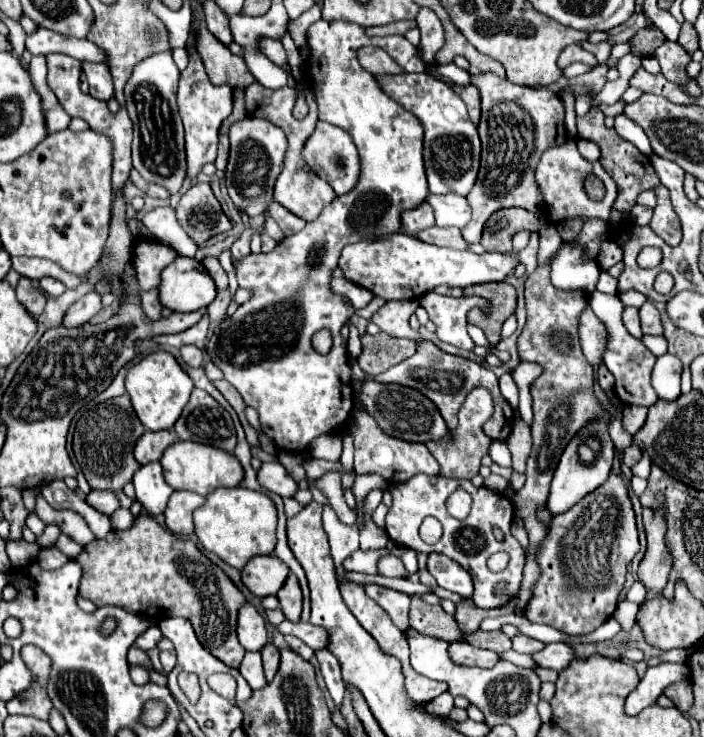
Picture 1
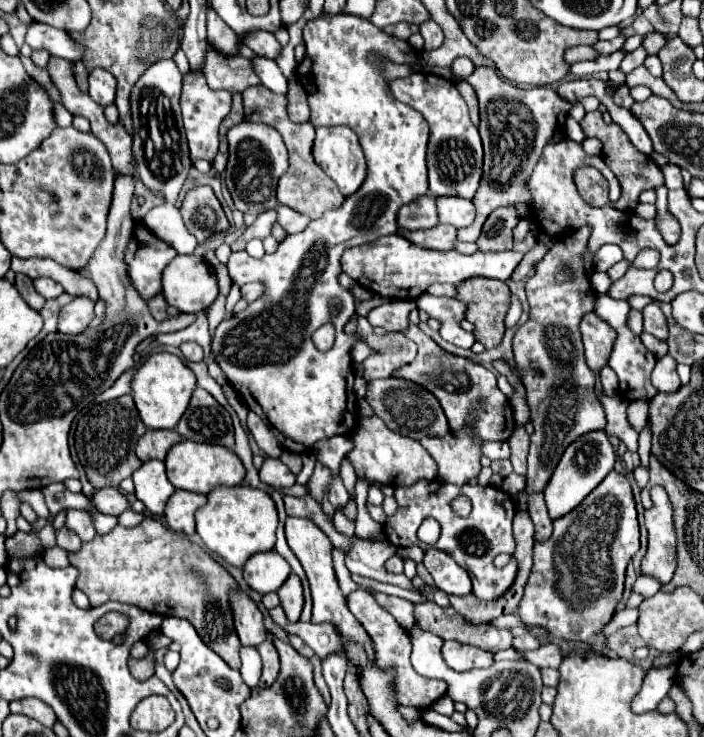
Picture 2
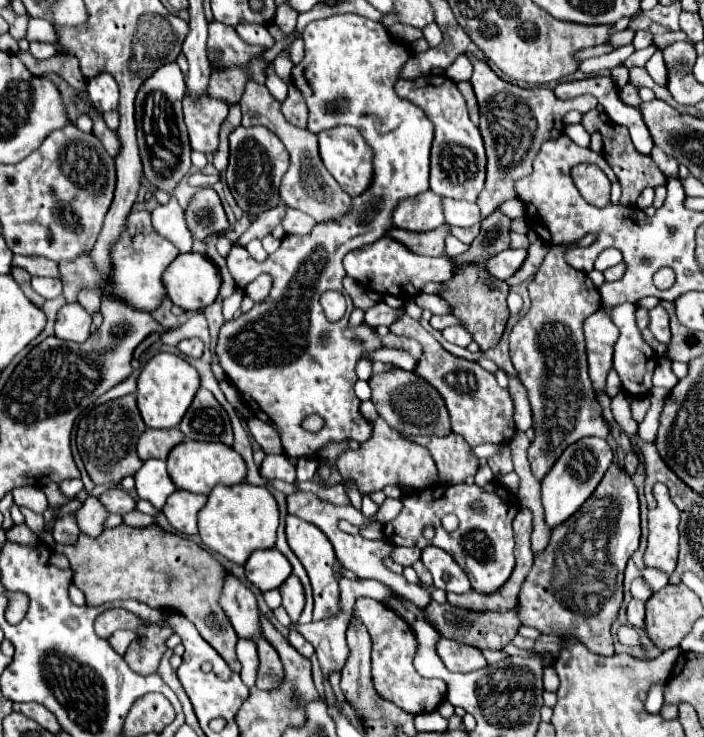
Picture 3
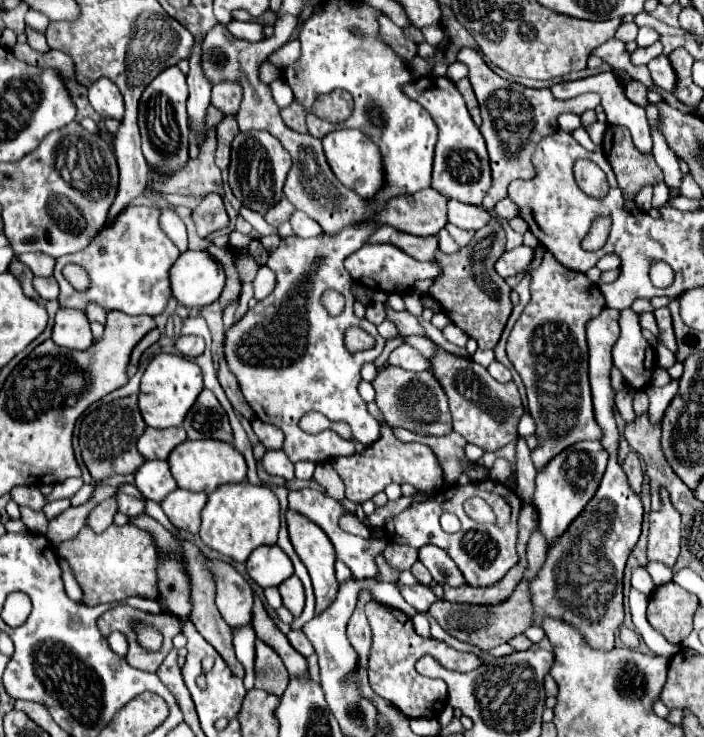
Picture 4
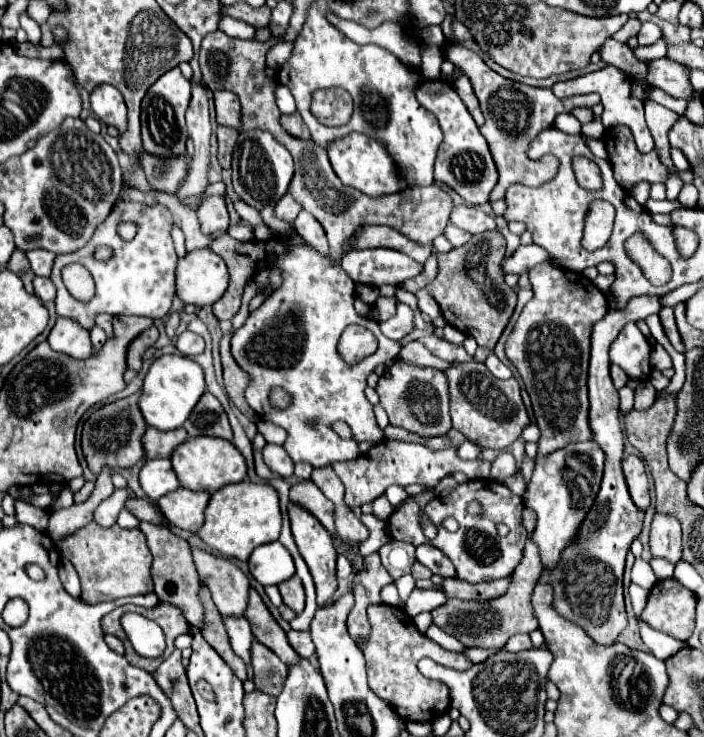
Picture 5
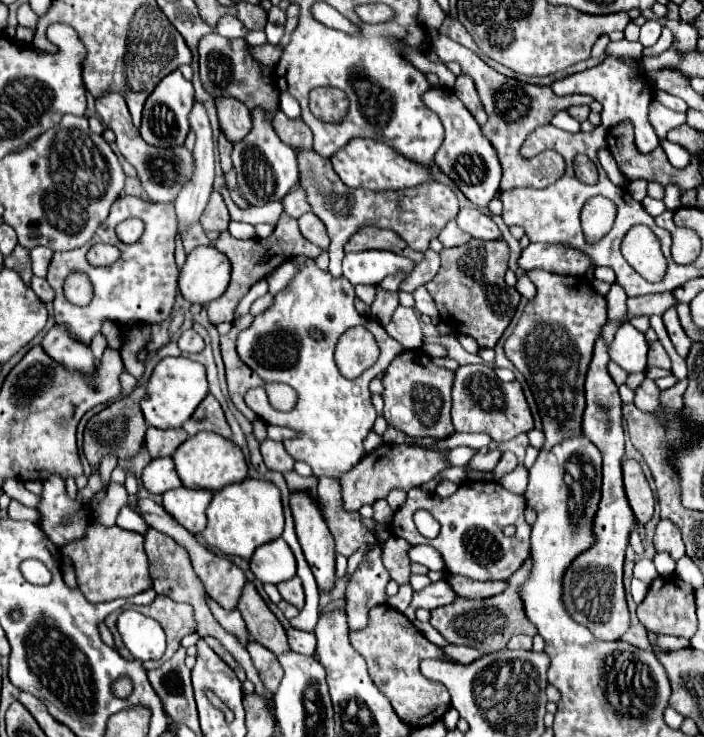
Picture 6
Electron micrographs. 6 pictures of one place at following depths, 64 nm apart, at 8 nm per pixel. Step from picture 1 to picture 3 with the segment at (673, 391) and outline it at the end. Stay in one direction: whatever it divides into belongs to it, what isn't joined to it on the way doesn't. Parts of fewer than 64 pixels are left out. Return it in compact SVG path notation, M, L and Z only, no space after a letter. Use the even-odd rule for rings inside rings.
M660 358L658 360L658 366L654 370L652 382L654 382L654 386L666 388L666 390L672 390L678 384L676 374L672 372L672 360L668 360L668 358Z

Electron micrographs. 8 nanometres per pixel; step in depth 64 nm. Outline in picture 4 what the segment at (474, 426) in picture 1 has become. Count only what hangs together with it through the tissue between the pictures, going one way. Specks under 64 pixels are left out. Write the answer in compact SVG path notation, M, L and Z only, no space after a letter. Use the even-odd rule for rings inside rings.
M396 428L394 434L402 442L420 442L420 444L426 444L428 448L432 448L432 452L436 454L436 458L442 466L446 484L456 484L458 478L466 472L466 468L474 466L474 462L470 462L464 454L466 440L456 432L450 432L446 436L422 436L422 434L412 434L408 430Z

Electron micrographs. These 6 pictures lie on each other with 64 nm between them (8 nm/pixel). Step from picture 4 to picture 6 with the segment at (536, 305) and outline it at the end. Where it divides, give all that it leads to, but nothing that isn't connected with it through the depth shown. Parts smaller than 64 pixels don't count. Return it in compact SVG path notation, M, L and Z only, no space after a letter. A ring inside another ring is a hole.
M534 268L528 272L528 278L536 286L536 296L526 304L514 332L504 344L504 352L534 392L546 436L542 450L552 450L564 436L582 436L584 380L594 342L606 322L606 298L584 276L562 276Z

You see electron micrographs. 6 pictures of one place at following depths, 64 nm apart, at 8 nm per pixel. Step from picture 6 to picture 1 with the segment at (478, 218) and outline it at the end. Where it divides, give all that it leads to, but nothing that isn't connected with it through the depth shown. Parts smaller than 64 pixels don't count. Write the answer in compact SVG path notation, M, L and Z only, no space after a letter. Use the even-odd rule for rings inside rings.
M430 194L426 198L426 202L434 208L438 226L464 228L470 220L470 206L468 206L464 196L458 196L458 194L444 194L444 196Z

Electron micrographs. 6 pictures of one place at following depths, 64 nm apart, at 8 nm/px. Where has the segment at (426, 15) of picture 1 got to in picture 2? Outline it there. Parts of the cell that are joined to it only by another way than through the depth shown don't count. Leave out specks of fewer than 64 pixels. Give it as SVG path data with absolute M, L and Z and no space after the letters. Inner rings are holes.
M428 18L428 20L424 20L424 22L420 24L420 34L422 34L422 38L424 38L424 52L436 50L436 48L440 48L442 42L444 42L442 28L440 28L432 18Z

